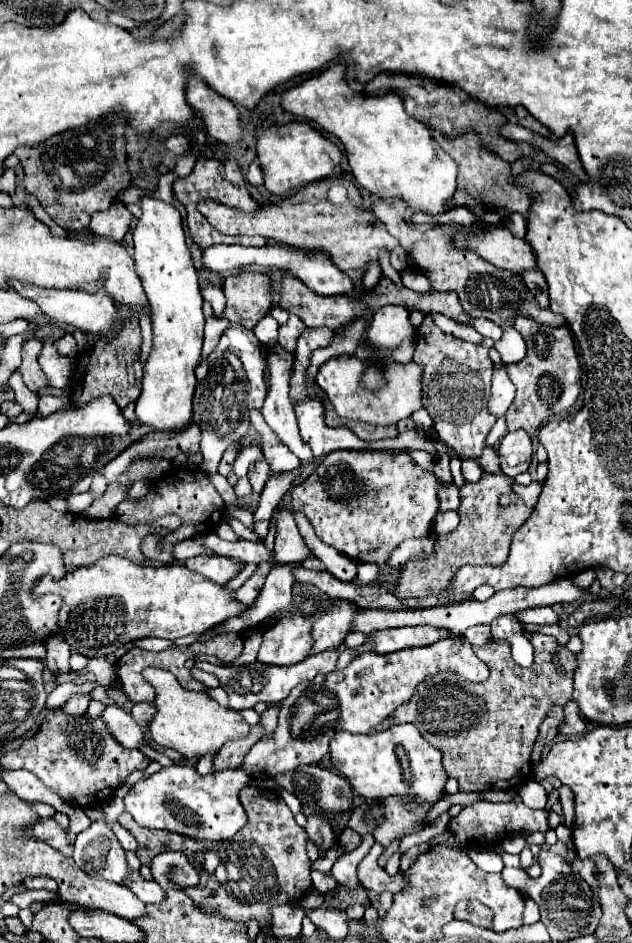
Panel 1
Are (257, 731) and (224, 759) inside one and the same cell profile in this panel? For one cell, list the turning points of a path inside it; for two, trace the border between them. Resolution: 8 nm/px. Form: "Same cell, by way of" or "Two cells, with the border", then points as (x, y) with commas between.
Same cell, by way of (243, 742), (225, 754)

